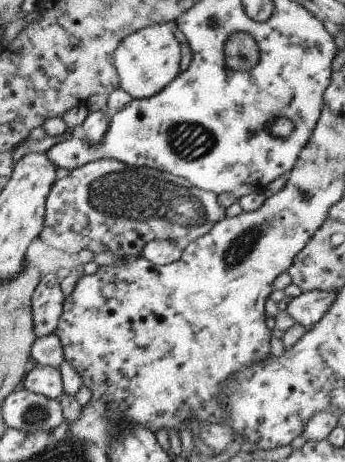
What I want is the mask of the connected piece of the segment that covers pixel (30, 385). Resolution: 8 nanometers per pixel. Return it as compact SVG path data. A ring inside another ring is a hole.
M41 365L24 376L23 386L29 392L58 399L64 394L60 370L49 365Z

